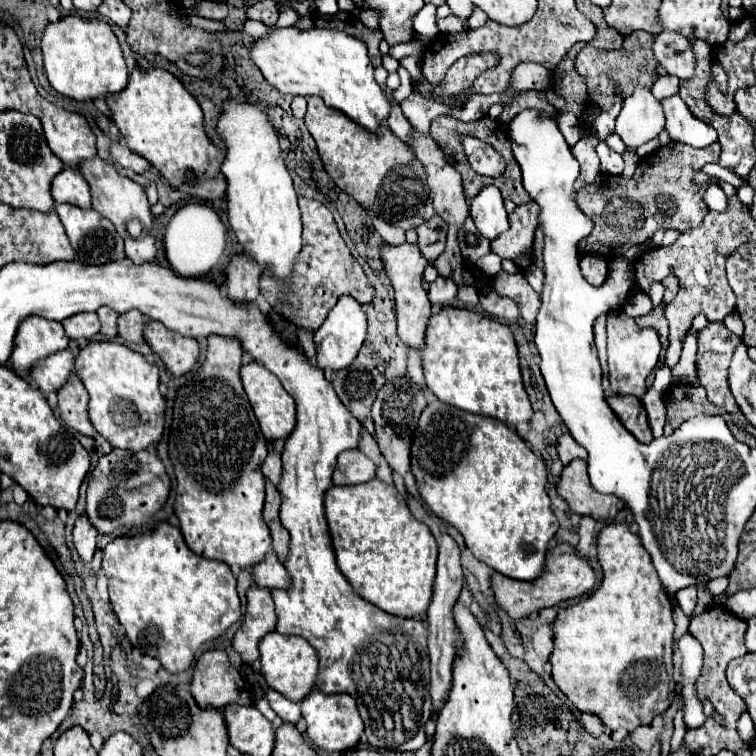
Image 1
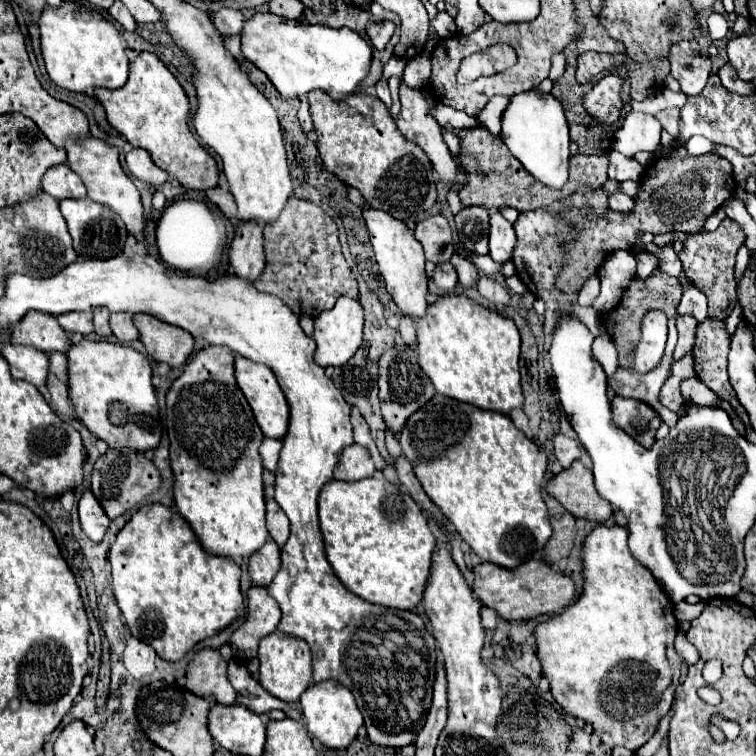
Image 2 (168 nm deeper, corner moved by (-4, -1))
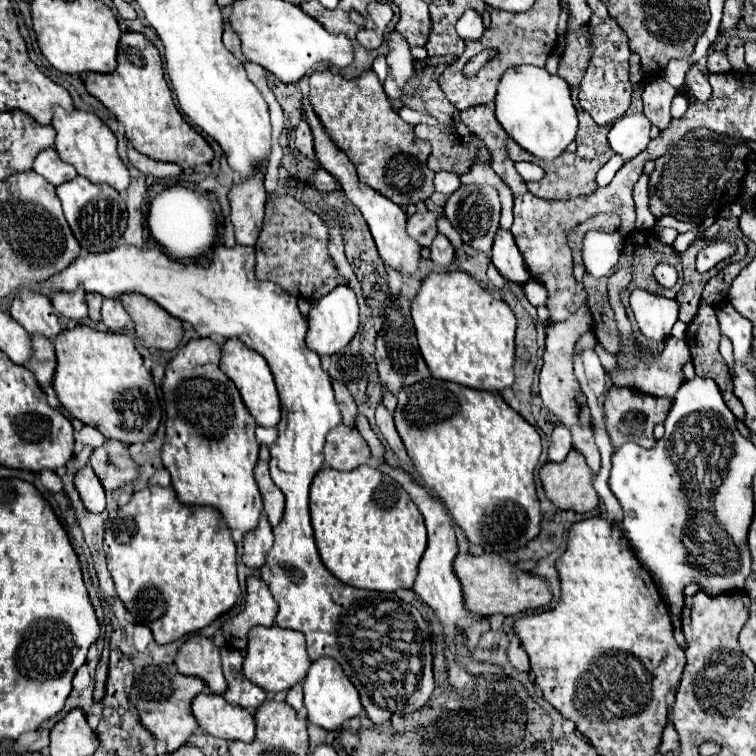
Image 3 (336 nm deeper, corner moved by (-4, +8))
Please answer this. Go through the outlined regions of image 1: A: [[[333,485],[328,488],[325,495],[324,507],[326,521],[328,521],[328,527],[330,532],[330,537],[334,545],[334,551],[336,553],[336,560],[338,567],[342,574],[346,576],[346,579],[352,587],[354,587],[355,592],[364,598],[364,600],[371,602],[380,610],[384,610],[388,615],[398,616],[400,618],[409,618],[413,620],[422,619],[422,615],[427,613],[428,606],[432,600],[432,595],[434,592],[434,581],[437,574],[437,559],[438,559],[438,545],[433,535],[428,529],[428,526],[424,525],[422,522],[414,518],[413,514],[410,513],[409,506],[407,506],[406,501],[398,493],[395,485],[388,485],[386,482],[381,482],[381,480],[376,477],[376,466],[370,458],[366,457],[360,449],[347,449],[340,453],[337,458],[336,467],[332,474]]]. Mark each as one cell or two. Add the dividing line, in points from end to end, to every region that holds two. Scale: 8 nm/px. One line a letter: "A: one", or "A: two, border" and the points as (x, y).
A: two, border (375, 477), (361, 483), (333, 485)

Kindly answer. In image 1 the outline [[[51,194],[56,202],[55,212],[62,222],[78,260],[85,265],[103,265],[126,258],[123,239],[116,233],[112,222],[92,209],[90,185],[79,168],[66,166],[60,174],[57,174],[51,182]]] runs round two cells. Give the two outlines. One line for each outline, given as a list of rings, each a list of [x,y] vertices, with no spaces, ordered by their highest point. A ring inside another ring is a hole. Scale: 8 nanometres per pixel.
[[[65,167],[51,182],[51,194],[56,203],[76,206],[81,210],[92,209],[90,185],[79,168]]]
[[[56,203],[55,212],[58,214],[64,231],[67,234],[77,259],[85,265],[103,265],[116,260],[124,260],[125,247],[120,234],[116,233],[114,225],[104,218],[97,210],[81,210],[76,206]]]

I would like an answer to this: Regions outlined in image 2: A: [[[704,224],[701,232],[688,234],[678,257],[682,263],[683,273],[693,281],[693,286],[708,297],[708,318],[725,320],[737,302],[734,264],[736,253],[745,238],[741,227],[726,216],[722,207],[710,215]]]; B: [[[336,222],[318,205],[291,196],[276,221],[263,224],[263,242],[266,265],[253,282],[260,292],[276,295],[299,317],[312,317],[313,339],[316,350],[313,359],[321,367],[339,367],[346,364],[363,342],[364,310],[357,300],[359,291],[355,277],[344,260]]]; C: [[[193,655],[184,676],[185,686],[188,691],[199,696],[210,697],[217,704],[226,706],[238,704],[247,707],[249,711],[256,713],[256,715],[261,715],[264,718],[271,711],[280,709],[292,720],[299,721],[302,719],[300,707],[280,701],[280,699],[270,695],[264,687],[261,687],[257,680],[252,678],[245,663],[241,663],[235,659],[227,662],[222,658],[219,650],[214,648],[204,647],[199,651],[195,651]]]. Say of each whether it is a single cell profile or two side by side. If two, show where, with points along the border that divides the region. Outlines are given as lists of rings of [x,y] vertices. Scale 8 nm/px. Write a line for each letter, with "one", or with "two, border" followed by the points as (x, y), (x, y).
A: two, border (727, 218), (713, 231), (707, 232), (702, 230)
B: two, border (356, 299), (343, 295), (328, 310), (324, 310), (313, 320)
C: two, border (227, 662), (226, 677), (236, 694), (235, 703)

